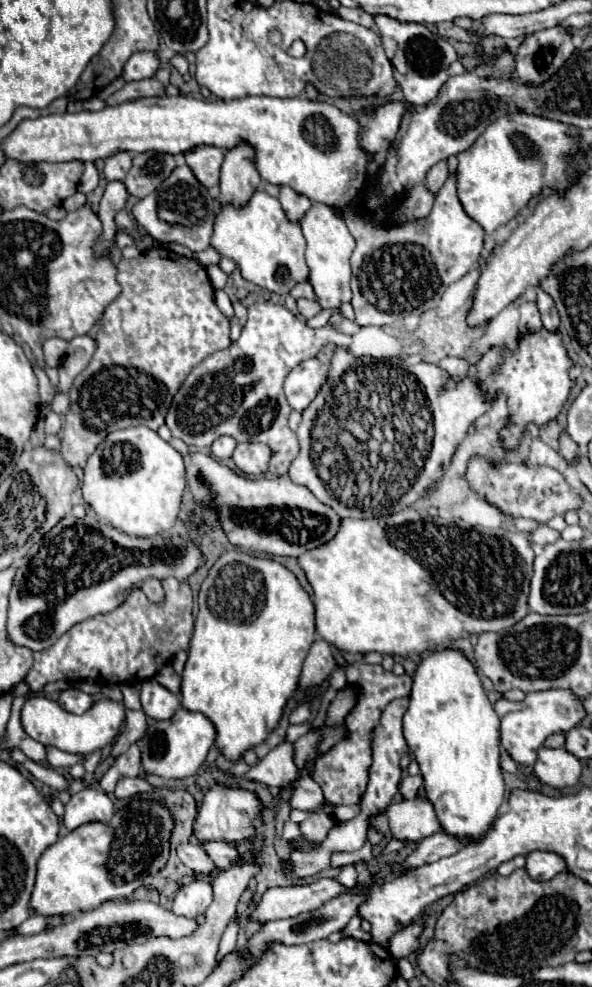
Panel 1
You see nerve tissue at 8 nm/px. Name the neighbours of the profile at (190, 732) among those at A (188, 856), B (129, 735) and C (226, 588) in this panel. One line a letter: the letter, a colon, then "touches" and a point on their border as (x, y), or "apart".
A: apart
B: touches (143, 735)
C: touches (205, 716)

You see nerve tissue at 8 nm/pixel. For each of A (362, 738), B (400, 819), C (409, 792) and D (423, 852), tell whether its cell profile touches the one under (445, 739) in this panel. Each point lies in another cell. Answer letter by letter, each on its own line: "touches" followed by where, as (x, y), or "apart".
A: touches (412, 684)
B: touches (434, 809)
C: touches (422, 781)
D: touches (456, 836)

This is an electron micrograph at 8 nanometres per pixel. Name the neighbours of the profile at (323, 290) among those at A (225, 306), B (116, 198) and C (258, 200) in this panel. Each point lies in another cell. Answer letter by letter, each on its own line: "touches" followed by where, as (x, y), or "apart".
A: apart
B: apart
C: touches (305, 250)

